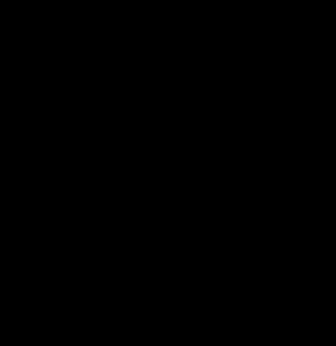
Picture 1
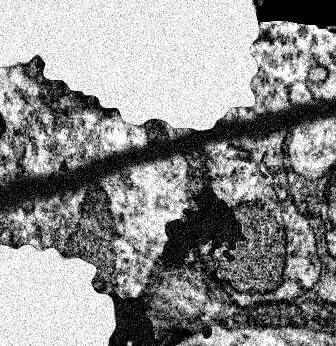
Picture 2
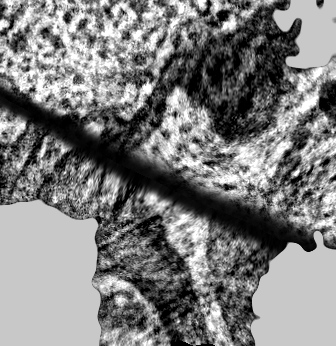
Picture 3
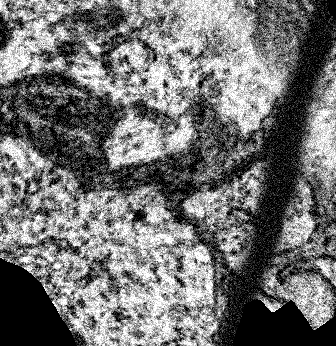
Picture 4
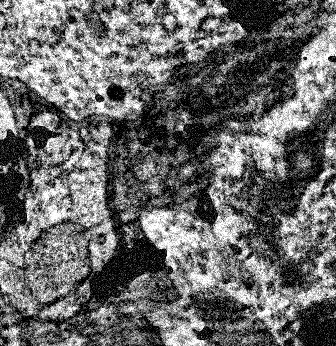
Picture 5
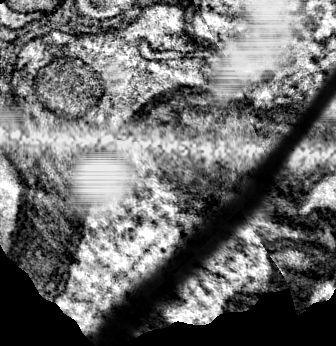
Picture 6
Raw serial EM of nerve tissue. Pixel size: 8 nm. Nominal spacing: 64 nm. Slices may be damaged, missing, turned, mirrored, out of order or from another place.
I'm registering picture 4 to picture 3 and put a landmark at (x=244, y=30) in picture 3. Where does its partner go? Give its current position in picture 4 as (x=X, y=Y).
(x=13, y=141)

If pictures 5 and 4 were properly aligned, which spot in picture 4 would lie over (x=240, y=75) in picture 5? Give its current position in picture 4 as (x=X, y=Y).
(x=74, y=120)

